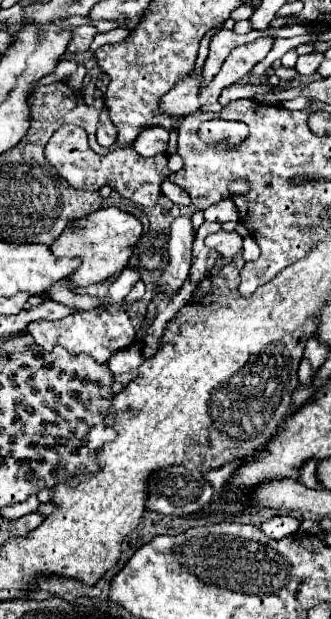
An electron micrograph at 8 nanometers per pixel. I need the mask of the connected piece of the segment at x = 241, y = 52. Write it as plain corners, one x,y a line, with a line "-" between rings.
258,38
250,44
238,46
230,52
230,56
224,60
220,72
214,76
214,80
200,92
200,102
214,104
220,98
220,92
232,84
236,84
240,78
244,78
254,64
264,60
264,56
270,52
274,44
274,38

